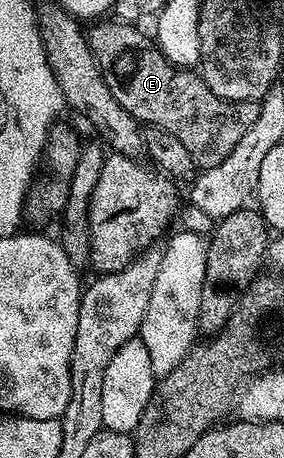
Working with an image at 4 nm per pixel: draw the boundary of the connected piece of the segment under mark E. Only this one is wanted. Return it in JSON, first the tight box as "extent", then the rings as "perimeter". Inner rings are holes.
{"extent":[86,20,259,168],"perimeter":[[[108,20],[89,25],[92,27],[87,27],[86,35],[114,100],[118,100],[118,104],[122,104],[122,108],[126,108],[126,112],[130,112],[130,116],[134,116],[144,126],[157,126],[171,132],[190,151],[190,156],[194,156],[197,167],[207,168],[222,164],[222,160],[226,160],[226,156],[234,152],[234,144],[238,144],[238,140],[242,140],[247,129],[254,124],[255,118],[259,116],[259,105],[254,102],[227,102],[214,96],[214,92],[210,92],[199,73],[179,69],[169,63],[153,39],[149,35],[147,38],[139,30],[139,25],[119,20],[104,21]]]}

